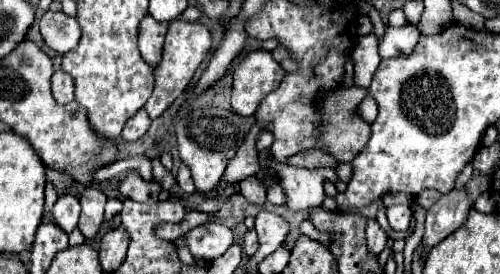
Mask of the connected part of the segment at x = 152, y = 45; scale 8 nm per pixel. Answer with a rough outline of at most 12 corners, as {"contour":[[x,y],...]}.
{"contour":[[146,16],[140,24],[140,52],[150,66],[162,60],[168,24]]}

